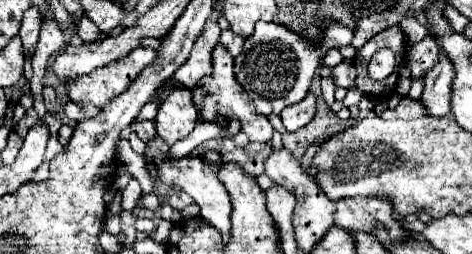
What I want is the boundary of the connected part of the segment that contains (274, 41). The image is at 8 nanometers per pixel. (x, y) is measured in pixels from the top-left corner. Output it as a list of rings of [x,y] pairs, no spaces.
[[[322,19],[322,37],[318,43],[312,43],[286,25],[258,21],[254,33],[244,39],[242,53],[234,59],[234,75],[262,115],[278,115],[284,107],[300,103],[306,97],[312,77],[326,51],[348,45],[352,35],[354,31],[342,23],[334,19]]]

